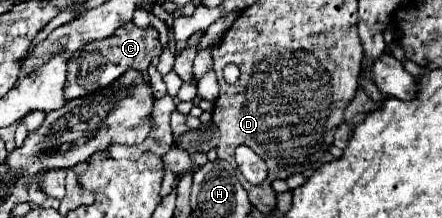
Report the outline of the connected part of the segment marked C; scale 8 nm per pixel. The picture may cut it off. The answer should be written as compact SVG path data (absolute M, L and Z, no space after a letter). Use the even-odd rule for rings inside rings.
M125 23L121 25L111 37L103 39L103 41L95 41L89 43L87 47L79 49L79 53L75 53L75 57L71 57L69 61L69 69L67 69L67 83L65 83L65 99L77 99L77 97L85 97L91 95L99 89L105 89L105 85L115 83L123 73L127 73L127 69L135 69L139 73L143 73L143 79L147 81L147 67L151 63L153 57L161 55L161 43L159 43L159 33L149 27L149 29L141 29L133 23Z

